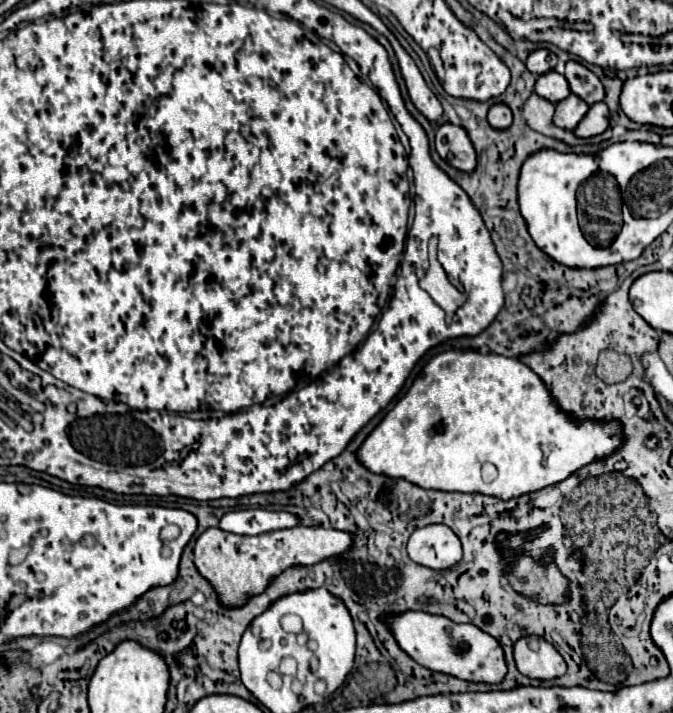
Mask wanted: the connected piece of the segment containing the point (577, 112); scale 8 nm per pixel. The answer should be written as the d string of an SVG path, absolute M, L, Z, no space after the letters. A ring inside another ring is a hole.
M571 93L561 103L555 105L553 121L555 121L557 127L573 131L577 127L577 123L583 119L583 115L587 113L587 109L589 109L589 105L581 97L577 97L575 93Z

